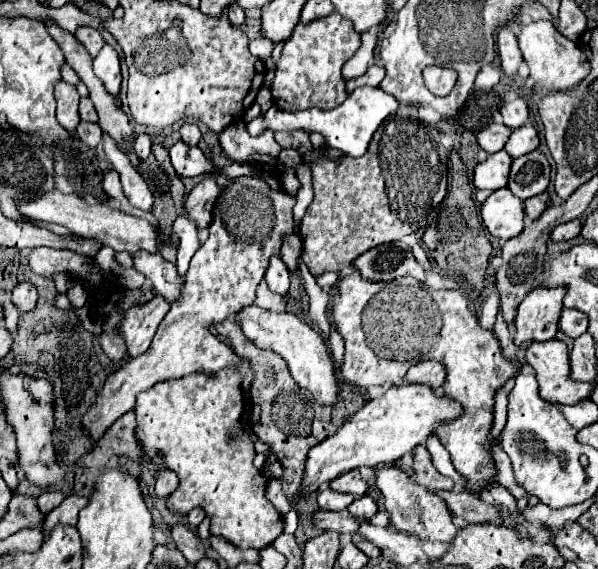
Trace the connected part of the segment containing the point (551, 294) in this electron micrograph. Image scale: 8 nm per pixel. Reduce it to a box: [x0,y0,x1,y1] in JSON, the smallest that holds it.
[514,287,564,345]

